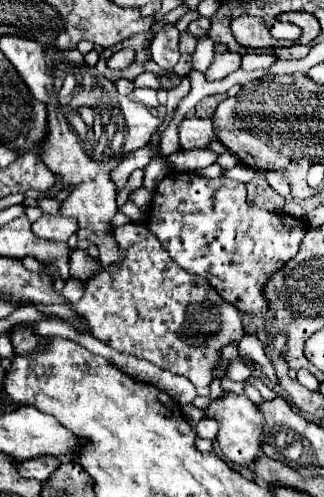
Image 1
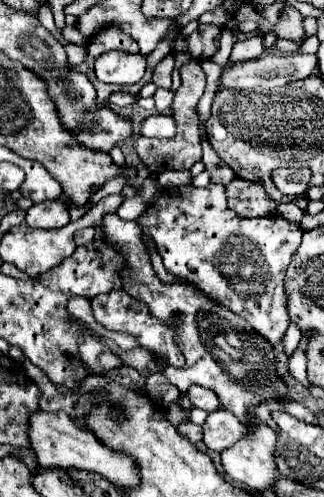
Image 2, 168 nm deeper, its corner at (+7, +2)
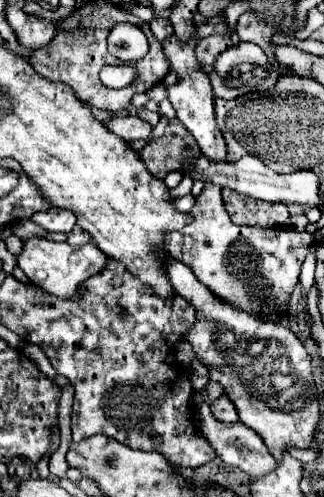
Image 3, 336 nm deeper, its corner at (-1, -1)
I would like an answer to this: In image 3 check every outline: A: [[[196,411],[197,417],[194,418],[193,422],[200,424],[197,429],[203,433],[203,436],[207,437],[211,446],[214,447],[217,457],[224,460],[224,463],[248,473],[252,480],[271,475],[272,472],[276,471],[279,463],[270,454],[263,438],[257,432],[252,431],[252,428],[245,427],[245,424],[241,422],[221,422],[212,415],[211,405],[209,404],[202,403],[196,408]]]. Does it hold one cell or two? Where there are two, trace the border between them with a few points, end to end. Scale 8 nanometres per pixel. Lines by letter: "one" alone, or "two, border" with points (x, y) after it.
A: one

